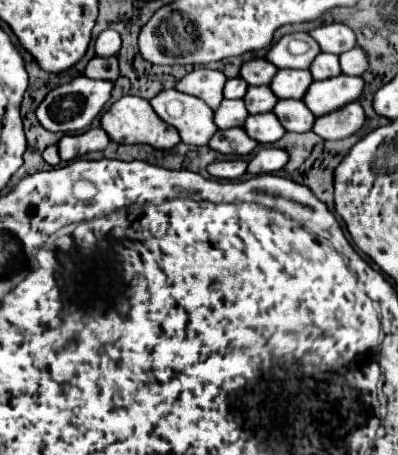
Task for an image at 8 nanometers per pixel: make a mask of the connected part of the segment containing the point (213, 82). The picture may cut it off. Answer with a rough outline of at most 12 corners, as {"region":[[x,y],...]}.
{"region":[[196,69],[176,85],[216,109],[224,99],[226,75]]}

